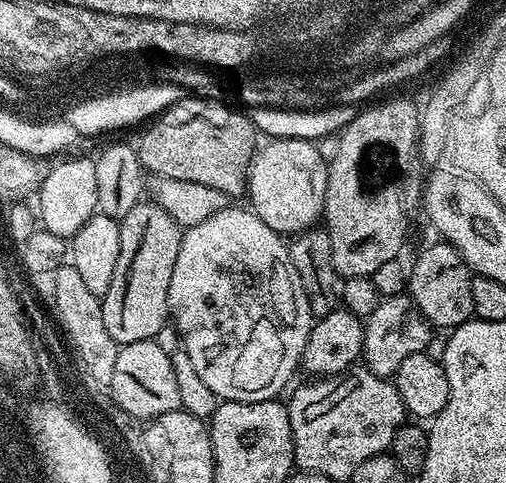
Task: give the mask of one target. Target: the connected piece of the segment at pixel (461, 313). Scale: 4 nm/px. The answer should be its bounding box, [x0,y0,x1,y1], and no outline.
[406,241,475,329]

